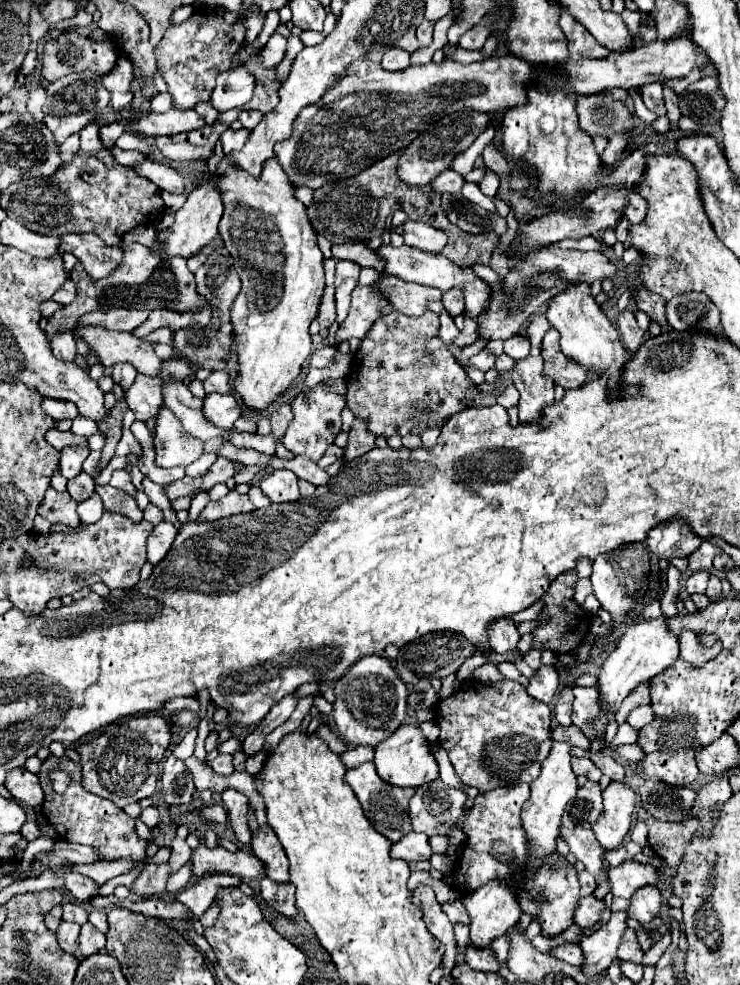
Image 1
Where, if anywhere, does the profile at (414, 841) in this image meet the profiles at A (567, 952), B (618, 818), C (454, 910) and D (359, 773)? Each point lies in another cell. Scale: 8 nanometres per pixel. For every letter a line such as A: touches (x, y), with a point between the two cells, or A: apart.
A: apart
B: apart
C: apart
D: touches (402, 837)

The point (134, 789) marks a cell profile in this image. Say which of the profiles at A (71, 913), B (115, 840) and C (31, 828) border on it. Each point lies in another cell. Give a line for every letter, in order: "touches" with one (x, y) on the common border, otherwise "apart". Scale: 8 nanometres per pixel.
A: apart
B: touches (95, 793)
C: apart

